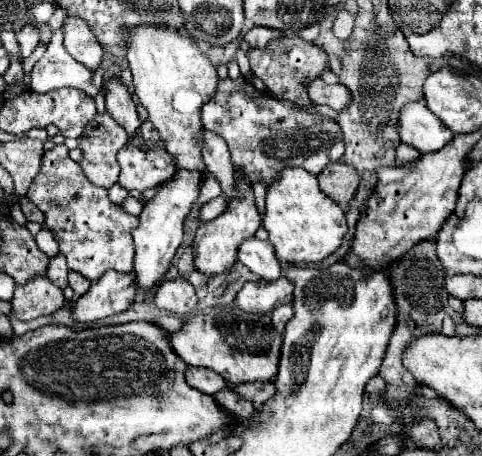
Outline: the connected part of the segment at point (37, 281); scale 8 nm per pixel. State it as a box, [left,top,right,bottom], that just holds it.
[11,276,65,322]

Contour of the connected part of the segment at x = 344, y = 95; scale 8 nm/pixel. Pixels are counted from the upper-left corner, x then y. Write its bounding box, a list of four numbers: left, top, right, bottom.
[307,78,351,110]

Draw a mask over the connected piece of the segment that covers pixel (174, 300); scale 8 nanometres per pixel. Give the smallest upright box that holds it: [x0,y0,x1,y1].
[153,278,197,316]

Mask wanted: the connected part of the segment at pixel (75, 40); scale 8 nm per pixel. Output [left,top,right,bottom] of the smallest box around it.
[63,16,103,70]

